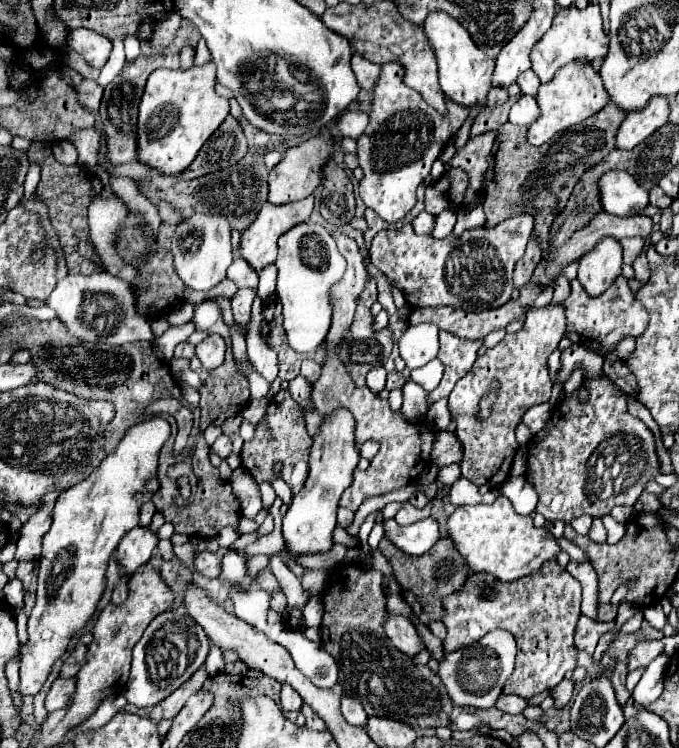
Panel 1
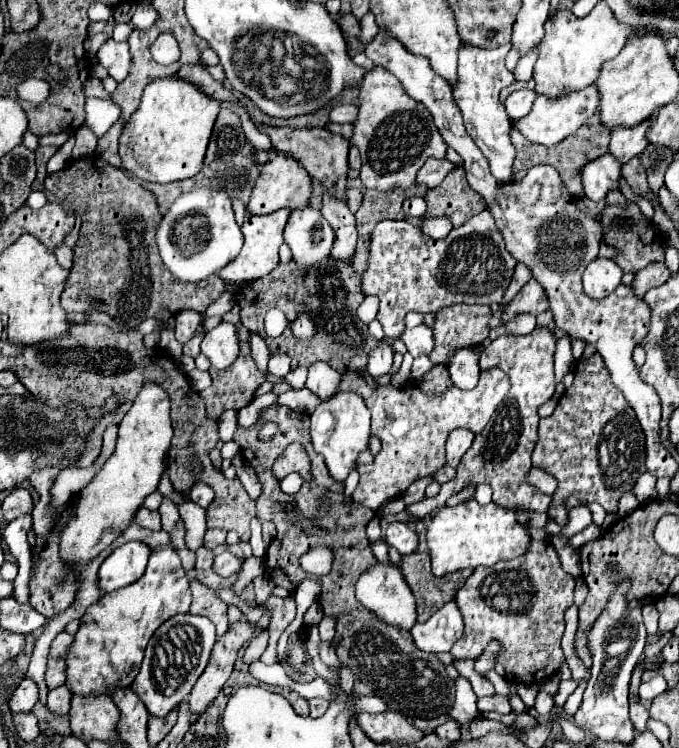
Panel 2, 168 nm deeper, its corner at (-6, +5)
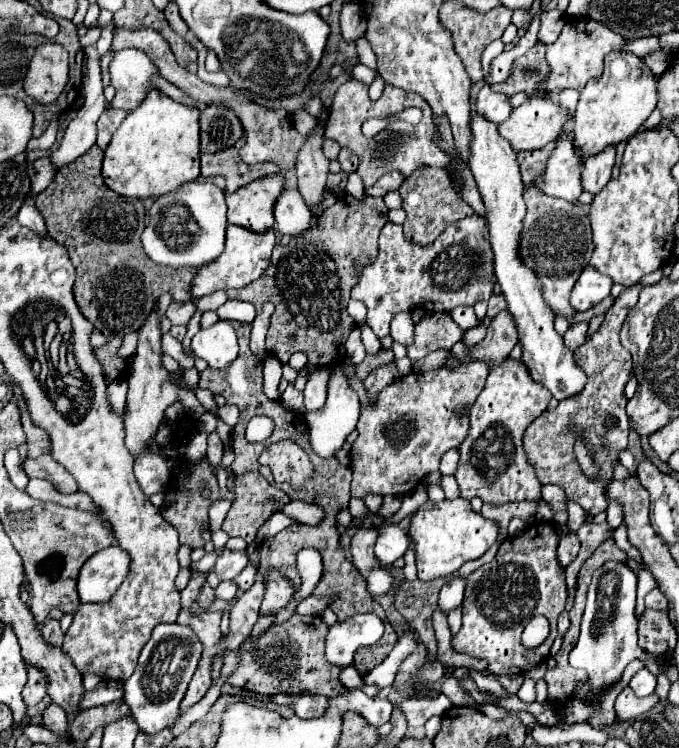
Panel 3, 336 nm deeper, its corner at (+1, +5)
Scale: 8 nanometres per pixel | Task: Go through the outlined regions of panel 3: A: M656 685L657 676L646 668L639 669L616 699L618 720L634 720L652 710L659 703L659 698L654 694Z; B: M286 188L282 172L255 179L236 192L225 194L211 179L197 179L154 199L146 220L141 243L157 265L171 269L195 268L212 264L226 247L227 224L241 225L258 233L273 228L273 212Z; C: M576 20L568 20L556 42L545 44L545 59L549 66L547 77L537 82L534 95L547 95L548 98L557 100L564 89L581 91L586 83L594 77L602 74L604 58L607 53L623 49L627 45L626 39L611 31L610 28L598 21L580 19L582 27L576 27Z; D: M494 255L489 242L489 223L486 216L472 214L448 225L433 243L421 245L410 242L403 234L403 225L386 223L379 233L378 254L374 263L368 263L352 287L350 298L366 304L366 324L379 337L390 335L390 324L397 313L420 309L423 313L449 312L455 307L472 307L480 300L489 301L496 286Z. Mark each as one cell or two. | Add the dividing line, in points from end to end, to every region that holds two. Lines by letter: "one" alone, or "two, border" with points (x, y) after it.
A: two, border (629, 684), (628, 686), (640, 697), (653, 694)
B: two, border (225, 194), (226, 209), (227, 223)
C: one
D: one

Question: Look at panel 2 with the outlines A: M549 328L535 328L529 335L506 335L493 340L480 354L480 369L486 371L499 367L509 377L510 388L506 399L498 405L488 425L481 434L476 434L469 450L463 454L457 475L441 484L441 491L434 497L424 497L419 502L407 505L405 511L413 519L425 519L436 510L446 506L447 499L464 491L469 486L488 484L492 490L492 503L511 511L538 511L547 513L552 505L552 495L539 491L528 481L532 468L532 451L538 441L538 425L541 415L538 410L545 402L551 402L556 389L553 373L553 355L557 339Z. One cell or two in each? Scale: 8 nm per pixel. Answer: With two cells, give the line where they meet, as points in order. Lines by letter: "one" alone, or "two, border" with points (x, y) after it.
A: one

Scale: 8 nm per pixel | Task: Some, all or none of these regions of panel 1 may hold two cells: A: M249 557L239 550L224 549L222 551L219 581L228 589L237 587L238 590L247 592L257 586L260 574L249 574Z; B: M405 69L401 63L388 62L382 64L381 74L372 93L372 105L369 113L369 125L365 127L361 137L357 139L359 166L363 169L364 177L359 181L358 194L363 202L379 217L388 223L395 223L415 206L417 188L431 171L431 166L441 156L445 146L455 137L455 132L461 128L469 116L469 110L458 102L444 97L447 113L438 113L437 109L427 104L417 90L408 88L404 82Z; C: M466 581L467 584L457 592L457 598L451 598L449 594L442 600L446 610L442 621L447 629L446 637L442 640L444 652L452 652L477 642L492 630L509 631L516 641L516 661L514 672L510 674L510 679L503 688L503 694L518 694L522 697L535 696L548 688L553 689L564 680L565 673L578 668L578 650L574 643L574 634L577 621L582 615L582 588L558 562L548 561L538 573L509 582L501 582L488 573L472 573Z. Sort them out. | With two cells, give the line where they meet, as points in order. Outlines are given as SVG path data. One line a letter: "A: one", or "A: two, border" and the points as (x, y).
A: one
B: one
C: one

